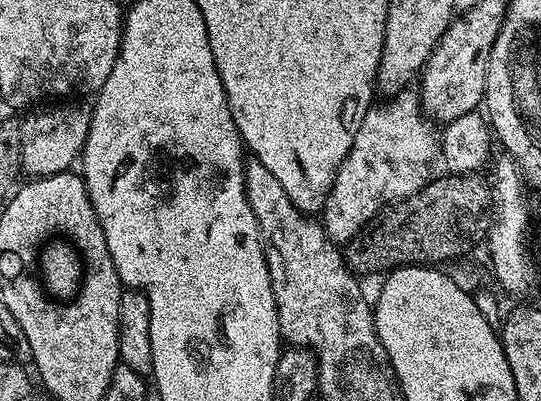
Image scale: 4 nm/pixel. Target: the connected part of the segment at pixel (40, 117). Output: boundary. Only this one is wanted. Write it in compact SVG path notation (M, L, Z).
M65 104L62 108L49 108L46 112L37 112L34 116L24 117L23 131L25 145L21 147L21 166L30 177L54 176L68 172L78 163L83 146L87 142L87 130L91 130L92 107L86 104Z

